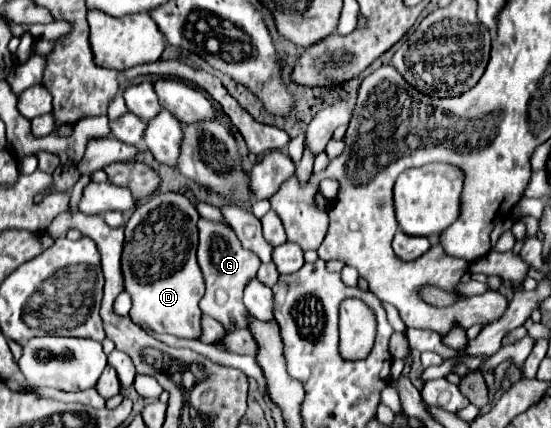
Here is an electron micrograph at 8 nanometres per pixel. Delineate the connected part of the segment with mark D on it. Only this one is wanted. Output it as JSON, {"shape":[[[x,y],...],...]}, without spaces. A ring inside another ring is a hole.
{"shape":[[[176,192],[154,194],[148,202],[140,204],[126,224],[126,240],[122,250],[122,276],[124,290],[132,298],[130,318],[138,326],[146,326],[156,334],[172,334],[180,338],[198,338],[200,336],[200,308],[198,302],[204,296],[204,280],[200,266],[196,262],[196,244],[198,244],[198,222],[200,214],[194,204]]]}

